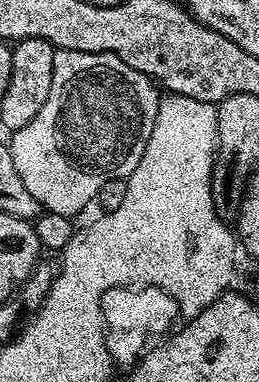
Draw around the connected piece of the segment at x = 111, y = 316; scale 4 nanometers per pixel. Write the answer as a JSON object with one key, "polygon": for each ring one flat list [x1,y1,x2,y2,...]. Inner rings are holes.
{"polygon":[[119,286,109,289,102,296,102,322,106,329,106,349,111,361,118,363,119,360,120,363,126,364,125,366,133,365,155,341,165,337,179,320,176,298,172,298,172,294,168,294,162,288]]}

